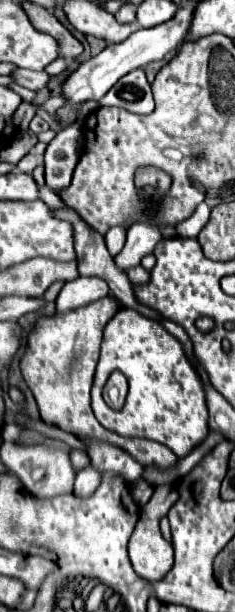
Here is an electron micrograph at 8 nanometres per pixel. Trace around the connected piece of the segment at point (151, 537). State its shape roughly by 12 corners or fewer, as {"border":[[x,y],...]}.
{"border":[[159,486],[129,540],[133,570],[161,580],[173,566],[173,546],[159,520],[179,499]]}

